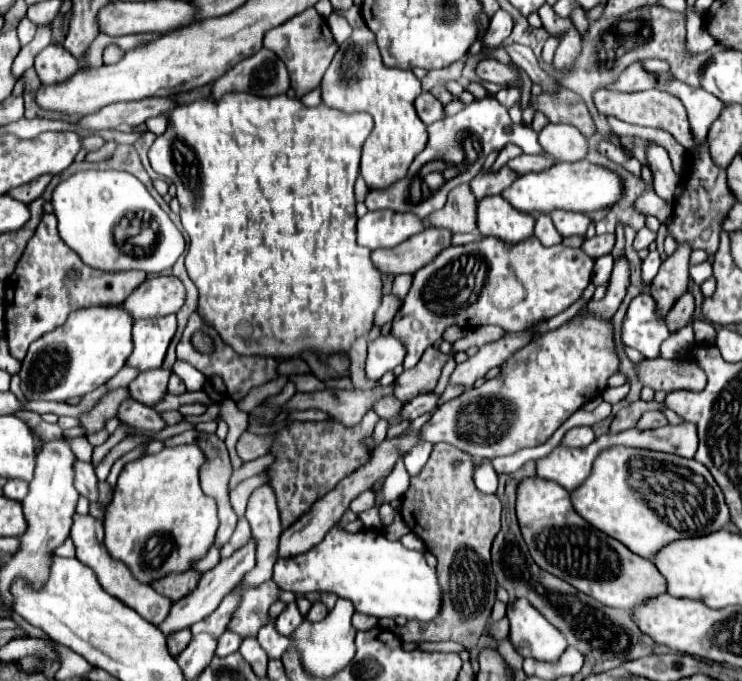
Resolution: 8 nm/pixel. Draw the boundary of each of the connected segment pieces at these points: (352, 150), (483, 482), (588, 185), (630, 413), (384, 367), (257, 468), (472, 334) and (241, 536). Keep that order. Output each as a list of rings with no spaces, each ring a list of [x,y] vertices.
[[[226,94],[222,96],[220,102],[212,102],[212,98],[198,98],[196,102],[192,104],[184,104],[184,106],[178,106],[174,112],[168,114],[170,116],[170,122],[168,122],[168,128],[162,136],[156,138],[156,142],[152,144],[150,152],[148,152],[148,158],[150,158],[150,164],[154,168],[154,172],[158,174],[164,174],[166,178],[170,178],[174,184],[176,184],[176,198],[180,202],[180,218],[182,218],[182,226],[184,230],[188,232],[190,236],[190,248],[186,252],[186,270],[188,270],[188,276],[190,280],[196,284],[198,288],[198,314],[202,316],[202,320],[206,324],[210,324],[218,334],[220,338],[238,354],[242,356],[264,356],[264,358],[294,358],[294,356],[300,356],[304,350],[310,350],[310,352],[316,352],[316,354],[346,354],[352,344],[356,342],[356,338],[364,336],[372,326],[374,326],[374,314],[380,306],[380,300],[382,300],[382,274],[376,270],[376,266],[372,264],[370,260],[370,250],[368,248],[360,248],[356,244],[356,212],[354,212],[354,182],[358,178],[358,172],[356,172],[356,166],[360,162],[360,152],[362,152],[362,144],[366,142],[366,138],[370,136],[372,128],[374,128],[374,120],[372,116],[368,116],[366,112],[358,112],[358,114],[344,114],[344,112],[336,112],[336,110],[328,110],[324,104],[316,106],[316,108],[306,108],[300,100],[296,98],[288,98],[284,94],[280,96],[274,96],[274,98],[258,98],[258,96],[248,96],[248,94]]]
[[[488,462],[474,464],[474,484],[482,494],[494,494],[498,486],[498,476]]]
[[[558,162],[546,172],[532,172],[520,176],[508,190],[502,192],[502,198],[520,212],[528,214],[550,214],[552,208],[562,208],[570,212],[594,212],[620,202],[622,178],[612,170],[590,162]]]
[[[638,400],[638,402],[630,404],[628,408],[622,408],[622,410],[616,414],[616,418],[612,420],[610,432],[612,432],[612,434],[618,434],[618,432],[622,432],[622,430],[634,428],[634,426],[638,424],[640,416],[642,416],[644,412],[648,412],[648,410],[664,410],[664,404],[658,404],[658,402],[642,402],[642,400]]]
[[[392,334],[378,336],[376,340],[368,342],[368,360],[366,360],[366,374],[370,380],[380,380],[384,372],[394,370],[398,364],[402,364],[406,356],[404,344]]]
[[[262,456],[262,458],[256,458],[256,460],[252,460],[252,462],[246,462],[246,464],[242,464],[238,470],[234,470],[232,472],[232,476],[230,476],[230,482],[228,482],[228,486],[230,486],[230,492],[242,482],[242,480],[246,480],[246,478],[250,478],[250,476],[256,476],[256,474],[260,474],[266,466],[270,466],[272,464],[272,456]]]
[[[482,326],[482,328],[474,328],[474,330],[468,330],[464,338],[460,338],[458,342],[452,344],[452,351],[464,352],[468,350],[470,346],[484,346],[484,344],[490,344],[490,342],[496,342],[498,338],[504,336],[504,330],[502,328],[496,328],[496,326]]]
[[[242,518],[242,520],[238,520],[238,526],[236,526],[232,538],[222,546],[222,550],[220,550],[220,558],[232,556],[238,548],[242,548],[242,546],[248,544],[248,542],[250,542],[250,526],[248,526],[246,518]]]

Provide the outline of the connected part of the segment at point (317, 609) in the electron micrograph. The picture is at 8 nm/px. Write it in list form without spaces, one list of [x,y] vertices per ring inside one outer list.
[[[316,602],[312,608],[310,608],[310,612],[304,616],[304,620],[308,620],[308,622],[320,622],[320,620],[324,620],[326,618],[326,606],[322,604],[322,602]]]

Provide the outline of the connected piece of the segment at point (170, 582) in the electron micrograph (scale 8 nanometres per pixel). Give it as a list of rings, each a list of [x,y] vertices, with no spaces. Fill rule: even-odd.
[[[188,570],[182,574],[168,574],[166,578],[156,580],[156,584],[152,588],[158,594],[176,602],[176,600],[182,600],[184,596],[188,596],[198,586],[200,576],[202,576],[202,572],[198,572],[198,570]]]

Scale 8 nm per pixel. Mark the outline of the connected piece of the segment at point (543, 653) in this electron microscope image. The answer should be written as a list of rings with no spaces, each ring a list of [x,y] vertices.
[[[524,598],[510,602],[506,616],[510,622],[508,638],[524,658],[552,662],[558,660],[568,646],[562,632],[552,628],[552,624],[548,624],[548,620],[544,620],[544,616],[540,616],[540,612],[536,612],[536,608]]]

